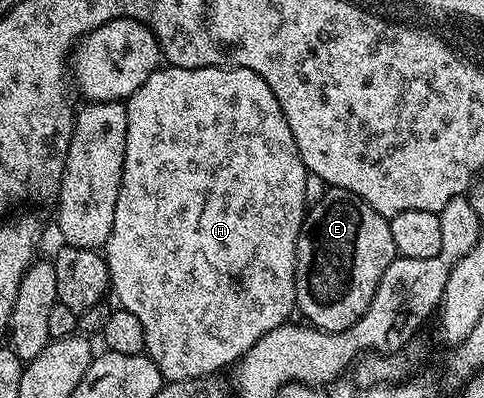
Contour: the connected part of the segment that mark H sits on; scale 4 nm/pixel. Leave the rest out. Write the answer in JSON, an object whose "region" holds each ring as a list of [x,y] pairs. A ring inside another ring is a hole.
{"region":[[[166,65],[153,71],[147,80],[143,80],[141,87],[125,102],[127,112],[127,148],[123,156],[123,176],[119,184],[119,200],[115,200],[115,220],[113,221],[113,234],[107,239],[103,247],[105,262],[109,265],[109,285],[112,293],[117,293],[120,309],[139,316],[139,324],[143,324],[143,336],[145,337],[145,353],[156,364],[165,382],[178,382],[179,380],[191,380],[192,378],[208,378],[216,375],[217,370],[224,366],[232,367],[244,354],[267,332],[286,325],[290,321],[289,313],[294,313],[297,304],[297,237],[305,221],[307,203],[307,173],[303,160],[299,156],[299,148],[295,144],[295,136],[291,136],[291,128],[287,124],[287,116],[283,116],[283,108],[279,108],[279,100],[275,100],[275,92],[255,72],[251,72],[242,66],[226,68],[223,66],[208,66],[207,68],[179,68]]]}

